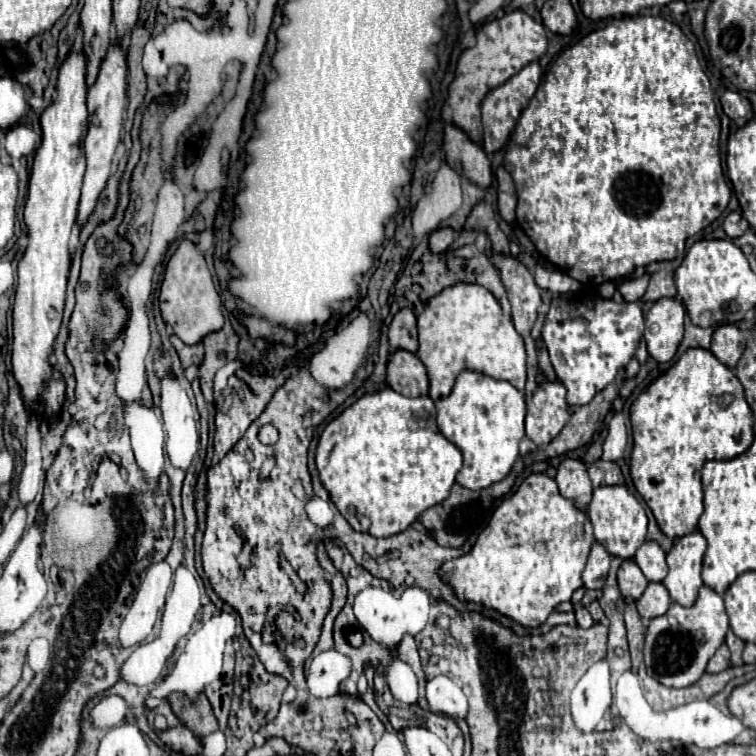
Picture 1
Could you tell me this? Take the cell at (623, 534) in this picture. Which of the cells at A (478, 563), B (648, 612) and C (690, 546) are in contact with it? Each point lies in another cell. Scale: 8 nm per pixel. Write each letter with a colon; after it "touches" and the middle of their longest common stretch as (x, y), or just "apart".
A: touches (591, 525)
B: apart
C: apart

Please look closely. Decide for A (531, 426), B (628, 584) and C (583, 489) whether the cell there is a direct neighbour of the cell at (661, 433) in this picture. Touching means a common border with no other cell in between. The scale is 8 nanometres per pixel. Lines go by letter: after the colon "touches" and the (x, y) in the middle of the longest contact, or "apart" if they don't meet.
A: apart
B: apart
C: apart

